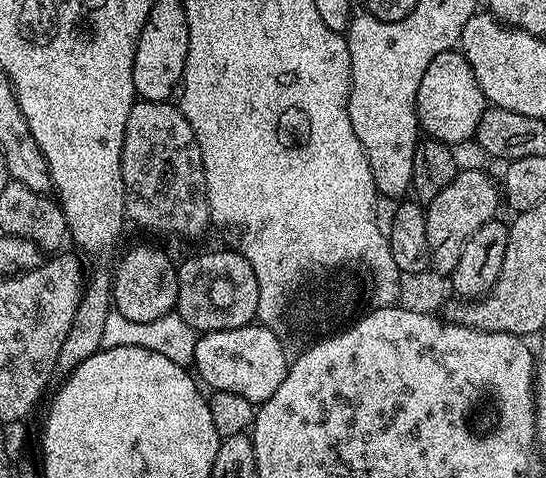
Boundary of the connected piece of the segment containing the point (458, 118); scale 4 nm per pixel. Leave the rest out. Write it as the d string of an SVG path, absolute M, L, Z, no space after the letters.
M450 50L431 58L431 66L427 66L423 82L419 82L417 95L417 122L428 139L450 146L458 146L464 140L472 141L486 107L483 90L479 90L479 82L475 82L475 74L460 50Z

